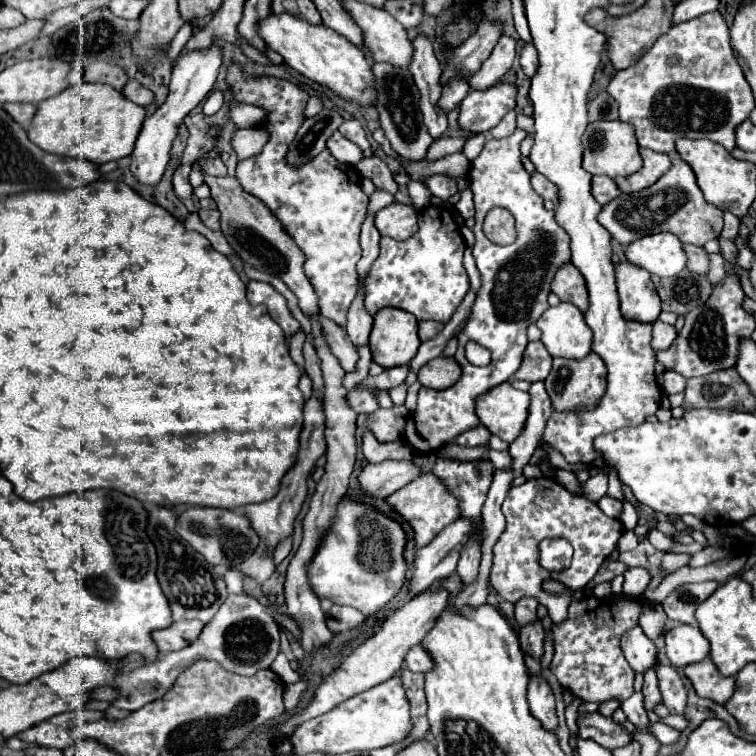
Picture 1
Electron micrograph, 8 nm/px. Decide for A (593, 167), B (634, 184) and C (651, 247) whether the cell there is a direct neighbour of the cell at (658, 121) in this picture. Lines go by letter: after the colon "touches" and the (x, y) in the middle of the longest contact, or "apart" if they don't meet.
A: touches (634, 130)
B: touches (655, 150)
C: apart

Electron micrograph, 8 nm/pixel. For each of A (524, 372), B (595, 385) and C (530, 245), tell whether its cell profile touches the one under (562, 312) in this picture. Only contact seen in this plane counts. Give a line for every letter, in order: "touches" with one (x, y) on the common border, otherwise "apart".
A: touches (546, 348)
B: touches (573, 358)
C: touches (541, 314)

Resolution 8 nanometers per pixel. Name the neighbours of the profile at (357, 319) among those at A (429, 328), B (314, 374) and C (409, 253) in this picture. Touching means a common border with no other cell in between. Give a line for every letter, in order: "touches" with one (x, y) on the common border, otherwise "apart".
A: apart
B: apart
C: touches (363, 304)

